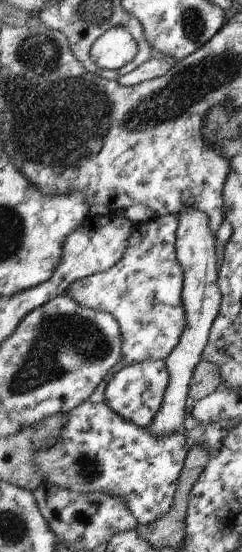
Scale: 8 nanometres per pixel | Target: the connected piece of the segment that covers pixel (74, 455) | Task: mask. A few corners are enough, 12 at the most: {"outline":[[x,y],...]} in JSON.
{"outline":[[104,382],[38,451],[45,482],[166,517],[192,450],[117,414]]}

